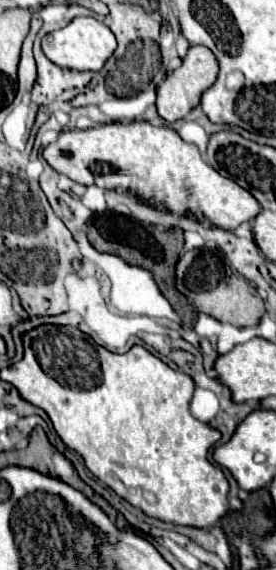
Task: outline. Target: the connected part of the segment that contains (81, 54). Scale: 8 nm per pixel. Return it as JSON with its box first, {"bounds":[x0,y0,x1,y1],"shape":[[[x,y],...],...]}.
{"bounds":[41,18,117,70],"shape":[[[75,18],[65,28],[45,34],[41,40],[41,46],[43,46],[45,56],[61,68],[101,70],[103,64],[107,62],[107,58],[115,52],[117,40],[115,40],[113,32],[109,30],[109,26],[105,26],[103,22],[99,22],[95,18]]]}

